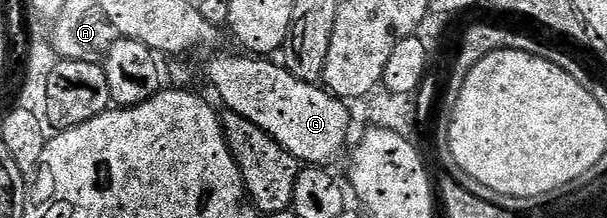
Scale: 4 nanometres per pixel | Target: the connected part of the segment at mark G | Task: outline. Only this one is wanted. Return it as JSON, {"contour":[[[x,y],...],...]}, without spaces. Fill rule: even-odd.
{"contour":[[[224,54],[218,56],[206,68],[206,76],[210,79],[212,87],[218,91],[220,99],[226,103],[229,111],[248,118],[248,122],[256,122],[260,130],[264,130],[277,144],[288,154],[292,154],[295,160],[306,166],[326,166],[328,162],[346,144],[346,131],[350,128],[350,112],[345,103],[337,96],[331,94],[325,87],[318,84],[309,84],[300,78],[296,78],[282,67],[281,63],[270,58],[255,58],[250,54],[242,56],[230,56]]]}

